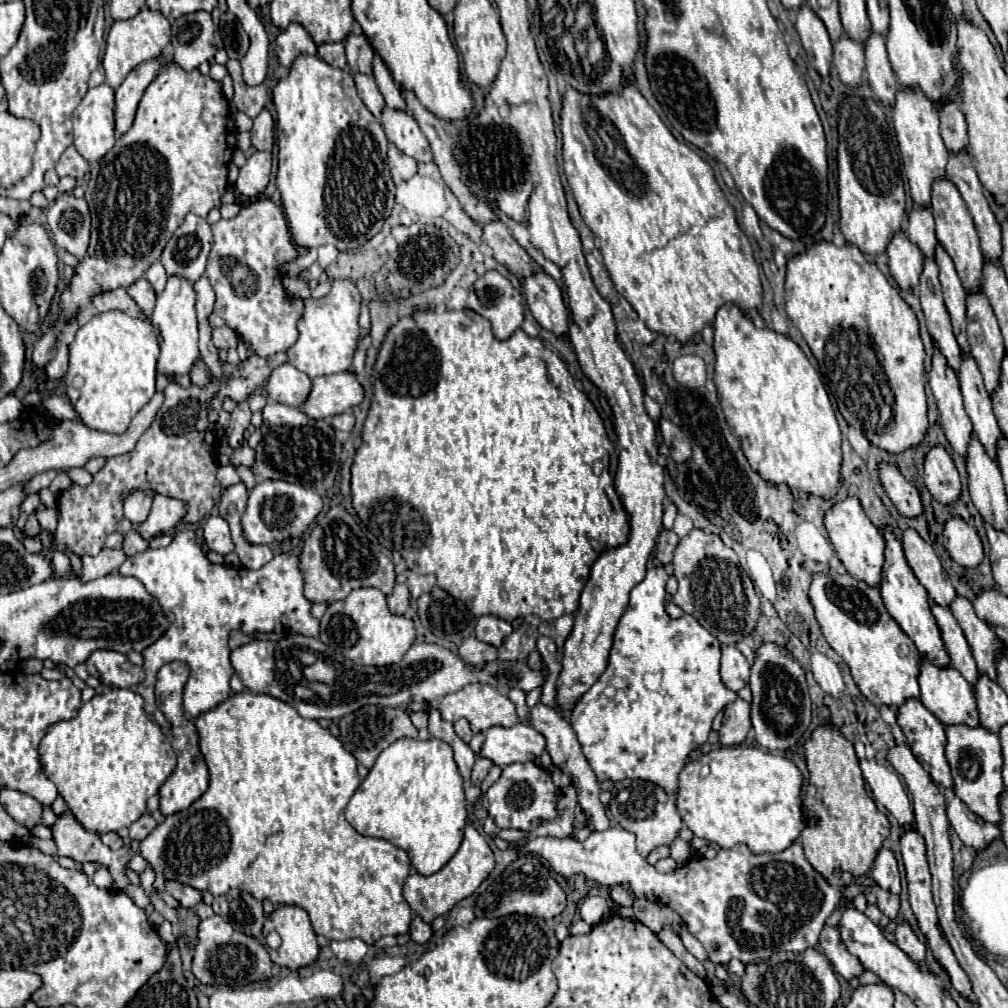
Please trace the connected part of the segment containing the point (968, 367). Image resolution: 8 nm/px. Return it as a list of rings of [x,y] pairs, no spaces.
[[[961,354],[961,358],[963,362],[959,370],[959,384],[965,400],[965,412],[973,422],[973,430],[979,442],[983,442],[983,448],[987,450],[987,454],[991,454],[991,458],[997,460],[999,440],[1003,438],[1003,432],[999,430],[991,396],[983,386],[983,378],[977,368],[977,362],[967,354]]]

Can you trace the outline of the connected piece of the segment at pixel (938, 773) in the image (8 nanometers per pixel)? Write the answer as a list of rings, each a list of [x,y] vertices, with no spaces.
[[[907,700],[899,710],[897,710],[897,724],[901,726],[909,748],[913,750],[915,758],[921,762],[921,766],[931,774],[935,784],[941,784],[945,788],[953,788],[953,778],[949,770],[949,762],[945,758],[945,726],[919,702],[919,700]]]

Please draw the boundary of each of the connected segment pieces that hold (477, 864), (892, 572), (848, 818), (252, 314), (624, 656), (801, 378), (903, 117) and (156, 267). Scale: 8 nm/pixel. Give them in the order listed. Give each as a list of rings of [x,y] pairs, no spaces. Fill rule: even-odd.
[[[465,826],[465,838],[455,856],[439,872],[431,876],[421,876],[417,872],[411,874],[403,886],[403,896],[411,906],[411,910],[419,914],[423,922],[431,924],[437,916],[447,914],[459,900],[471,896],[479,888],[479,884],[489,876],[493,866],[495,866],[493,852],[485,842],[485,838],[473,826]]]
[[[885,528],[883,536],[887,542],[887,550],[885,550],[885,566],[883,566],[883,578],[881,578],[881,598],[885,602],[887,612],[901,626],[901,630],[913,640],[913,644],[917,646],[921,656],[927,654],[927,658],[931,658],[931,662],[935,662],[935,666],[949,666],[951,658],[947,658],[947,650],[941,640],[941,630],[931,612],[931,604],[929,604],[925,588],[919,584],[913,570],[909,568],[901,542],[893,536],[891,528]]]
[[[819,726],[805,744],[805,758],[811,772],[805,808],[819,816],[817,826],[801,832],[805,858],[831,886],[845,888],[873,870],[883,840],[889,836],[889,820],[867,794],[855,750],[837,728]]]
[[[259,198],[241,208],[235,218],[221,218],[211,226],[211,230],[215,240],[207,258],[205,276],[217,294],[215,314],[249,342],[261,358],[289,350],[295,344],[295,338],[299,338],[297,322],[303,316],[303,300],[287,298],[281,282],[281,264],[299,258],[283,210],[269,198]],[[231,274],[235,274],[235,280]]]
[[[651,568],[647,570],[645,580],[631,590],[629,606],[615,630],[607,670],[599,676],[593,688],[585,692],[575,704],[569,722],[599,782],[641,778],[661,786],[667,794],[677,794],[679,772],[683,770],[683,766],[687,766],[689,754],[707,742],[713,718],[727,704],[735,702],[737,694],[729,690],[719,676],[719,640],[689,614],[683,614],[681,618],[671,618],[665,612],[665,582],[667,572],[663,568]],[[645,672],[663,674],[663,692],[649,692],[643,686]]]
[[[725,304],[719,308],[713,332],[715,332],[715,386],[727,424],[737,432],[743,454],[751,468],[769,484],[787,484],[791,492],[809,492],[823,500],[831,500],[841,486],[841,430],[831,406],[829,394],[821,382],[819,372],[801,352],[801,348],[789,340],[789,336],[777,334],[769,328],[757,328],[737,306]]]
[[[901,90],[897,92],[897,102],[893,108],[893,124],[895,134],[901,150],[901,158],[905,164],[907,180],[911,186],[911,198],[915,206],[929,206],[931,204],[931,186],[947,176],[947,158],[949,152],[943,144],[939,134],[939,114],[931,100],[923,96],[919,90]]]
[[[153,262],[153,264],[151,264],[151,268],[145,272],[145,278],[153,284],[153,288],[155,288],[155,292],[157,292],[157,294],[161,294],[161,292],[163,292],[165,282],[167,282],[167,274],[165,274],[165,270],[163,270],[163,264],[161,264],[161,262]]]

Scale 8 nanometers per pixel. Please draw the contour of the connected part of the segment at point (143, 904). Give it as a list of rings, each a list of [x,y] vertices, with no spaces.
[[[129,884],[127,888],[125,888],[125,894],[139,906],[139,908],[147,908],[149,906],[149,898],[147,898],[147,894],[143,892],[143,888],[141,886],[135,886],[135,884]]]

